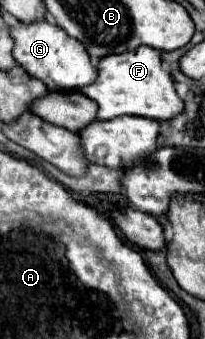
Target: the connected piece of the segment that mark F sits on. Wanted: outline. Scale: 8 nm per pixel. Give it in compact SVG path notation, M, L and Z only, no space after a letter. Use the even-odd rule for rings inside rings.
M139 47L139 49L127 51L127 53L107 55L107 57L101 57L95 63L95 67L97 67L95 83L83 87L81 93L87 95L89 99L93 99L99 105L97 119L109 121L109 119L123 117L123 115L137 115L137 117L147 117L147 119L155 119L155 121L167 121L167 119L173 119L175 115L179 115L183 111L183 101L179 99L179 95L173 89L171 75L161 69L161 53L157 49Z

